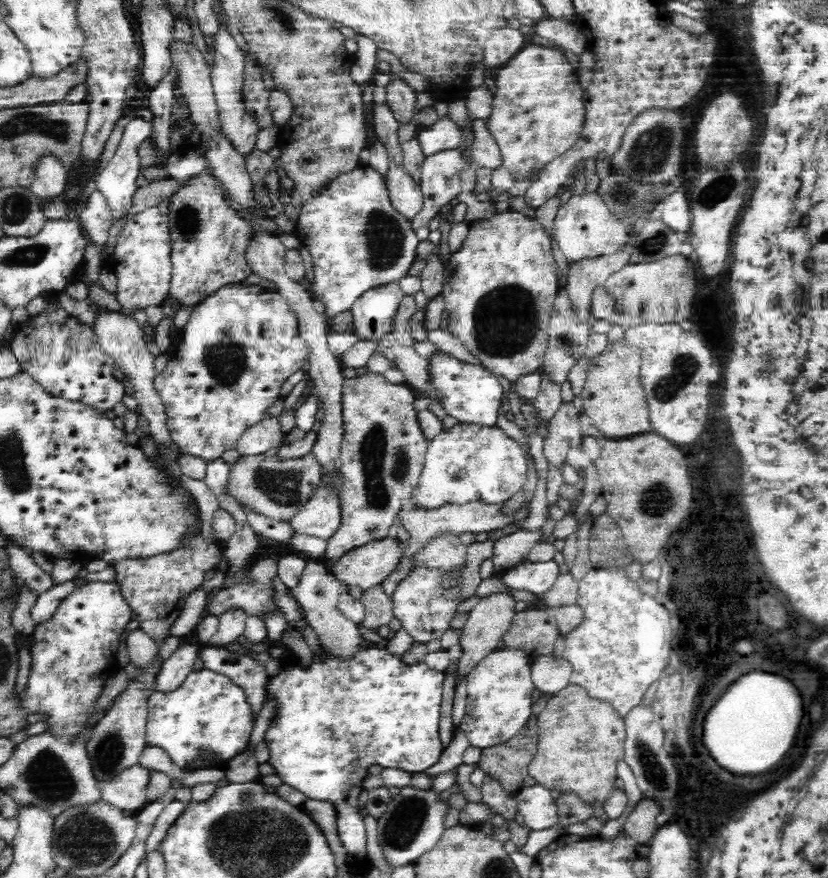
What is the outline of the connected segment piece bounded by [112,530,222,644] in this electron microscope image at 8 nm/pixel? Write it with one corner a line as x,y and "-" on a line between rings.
196,530
188,536
186,546
151,557
122,559
116,562
112,566
115,570
115,582
120,586
122,596
132,609
134,626
143,630
158,644
170,636
168,626
180,616
186,594
194,592
194,588
204,582
204,572
214,568
214,564
218,564
220,560
222,550
214,544
204,542
200,530

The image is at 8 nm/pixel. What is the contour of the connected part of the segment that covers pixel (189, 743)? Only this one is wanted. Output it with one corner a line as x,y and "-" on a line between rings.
203,669
188,674
188,678
178,690
151,694
147,701
146,746
166,751
173,764
185,771
189,771
188,764
194,764
194,760
200,758
201,751
210,751
212,757
221,759
223,764
246,750
254,725
252,718
251,707
246,703
243,689
233,684
227,676

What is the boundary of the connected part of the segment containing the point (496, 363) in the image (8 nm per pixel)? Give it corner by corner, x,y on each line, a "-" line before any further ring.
515,211
496,214
492,220
469,226
469,234
458,252
445,261
442,292
448,310
448,335
458,338
468,353
486,370
503,379
507,387
525,374
540,370
548,348
548,323
558,296
559,266
550,248
550,238
535,218

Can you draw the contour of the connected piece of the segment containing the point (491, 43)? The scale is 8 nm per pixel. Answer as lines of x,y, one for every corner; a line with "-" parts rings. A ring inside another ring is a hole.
502,27
494,30
484,42
481,63
486,68
498,67
514,57
524,46
524,35
511,27

